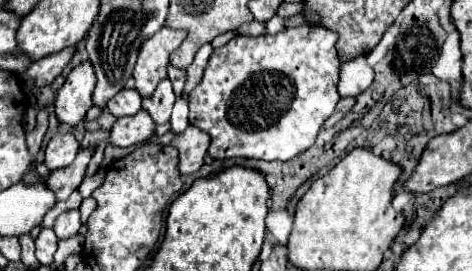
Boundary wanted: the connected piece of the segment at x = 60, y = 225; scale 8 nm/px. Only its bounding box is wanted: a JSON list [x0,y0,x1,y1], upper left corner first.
[54,211,80,239]

